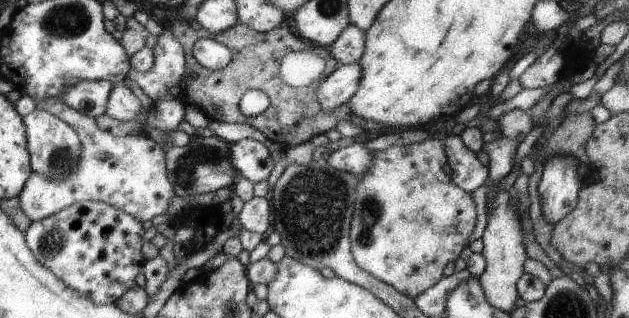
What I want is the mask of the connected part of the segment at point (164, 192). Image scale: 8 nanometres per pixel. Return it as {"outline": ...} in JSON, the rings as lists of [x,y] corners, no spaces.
{"outline":[[[59,98],[41,101],[36,107],[57,117],[73,128],[81,143],[81,153],[79,153],[78,159],[69,169],[60,170],[65,172],[65,175],[59,177],[59,179],[49,179],[45,175],[30,172],[30,177],[27,178],[21,193],[17,195],[20,203],[19,207],[27,215],[29,221],[34,222],[45,219],[48,215],[79,201],[97,201],[111,205],[123,210],[127,215],[131,215],[141,223],[167,211],[171,198],[176,194],[173,191],[173,185],[167,179],[163,149],[157,143],[146,135],[113,137],[107,131],[101,131],[95,125],[93,118],[77,113]]]}

